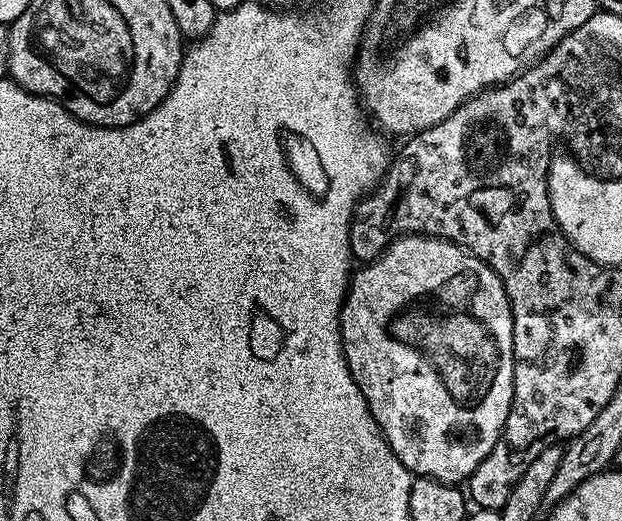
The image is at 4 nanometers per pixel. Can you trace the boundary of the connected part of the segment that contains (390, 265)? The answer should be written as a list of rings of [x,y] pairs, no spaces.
[[[407,232],[399,236],[399,239],[396,237],[378,258],[374,258],[359,269],[351,275],[339,317],[343,355],[349,372],[357,388],[361,388],[361,396],[365,396],[369,412],[373,412],[373,420],[377,420],[389,448],[393,448],[397,460],[405,464],[411,475],[441,480],[450,486],[466,483],[477,468],[477,464],[481,464],[481,460],[485,460],[485,456],[493,452],[505,428],[505,420],[509,416],[509,408],[513,400],[513,368],[515,367],[513,316],[505,288],[490,266],[475,254],[458,246],[456,242],[449,242],[446,238],[431,237],[424,233]]]

